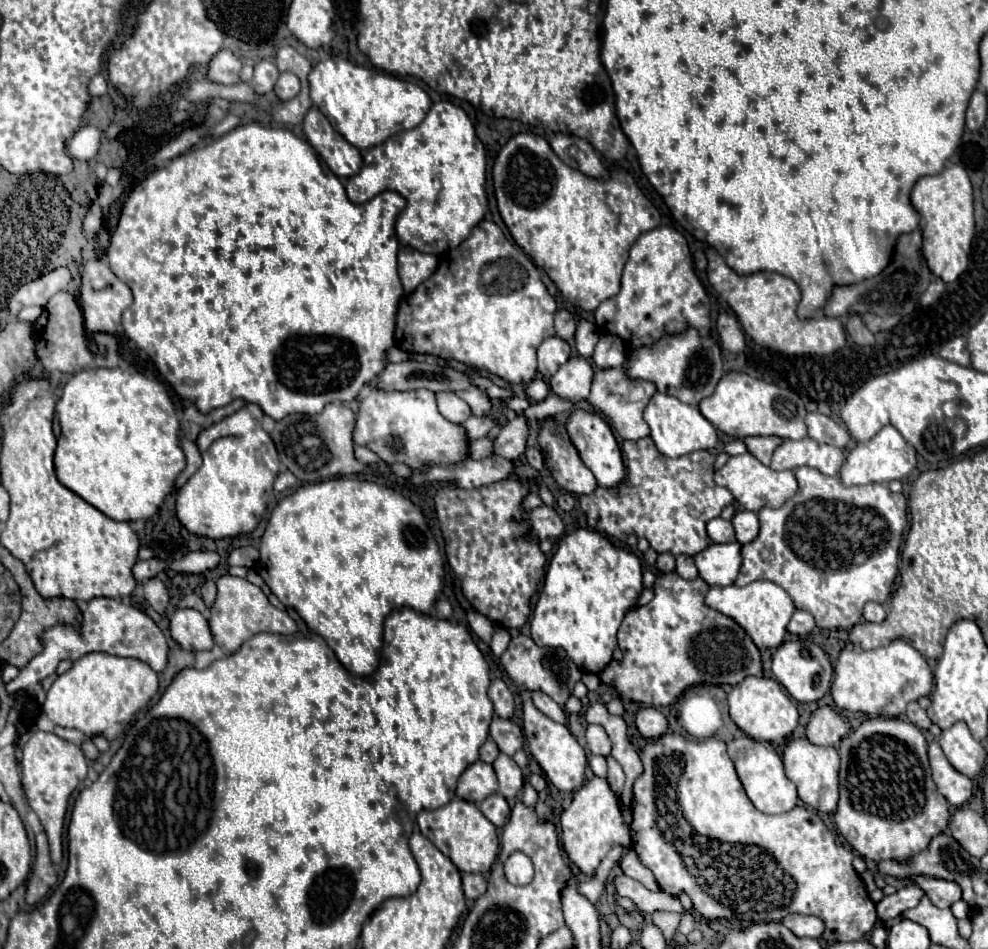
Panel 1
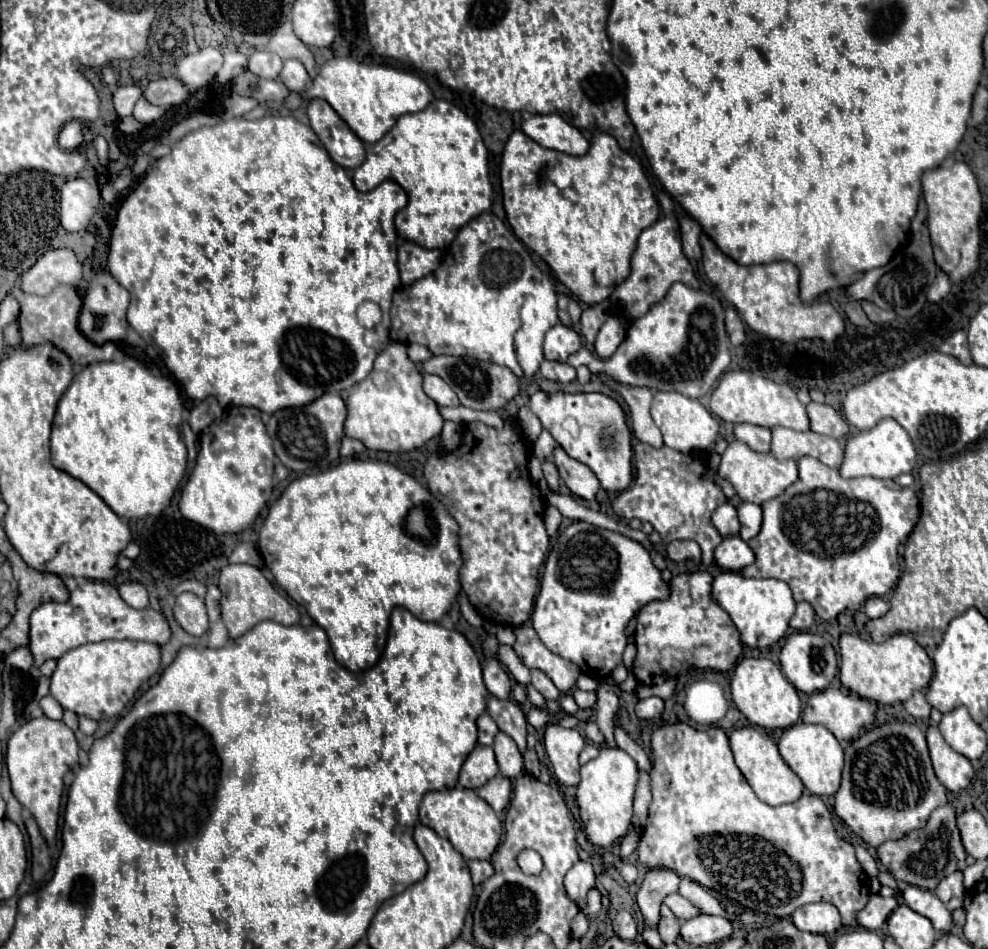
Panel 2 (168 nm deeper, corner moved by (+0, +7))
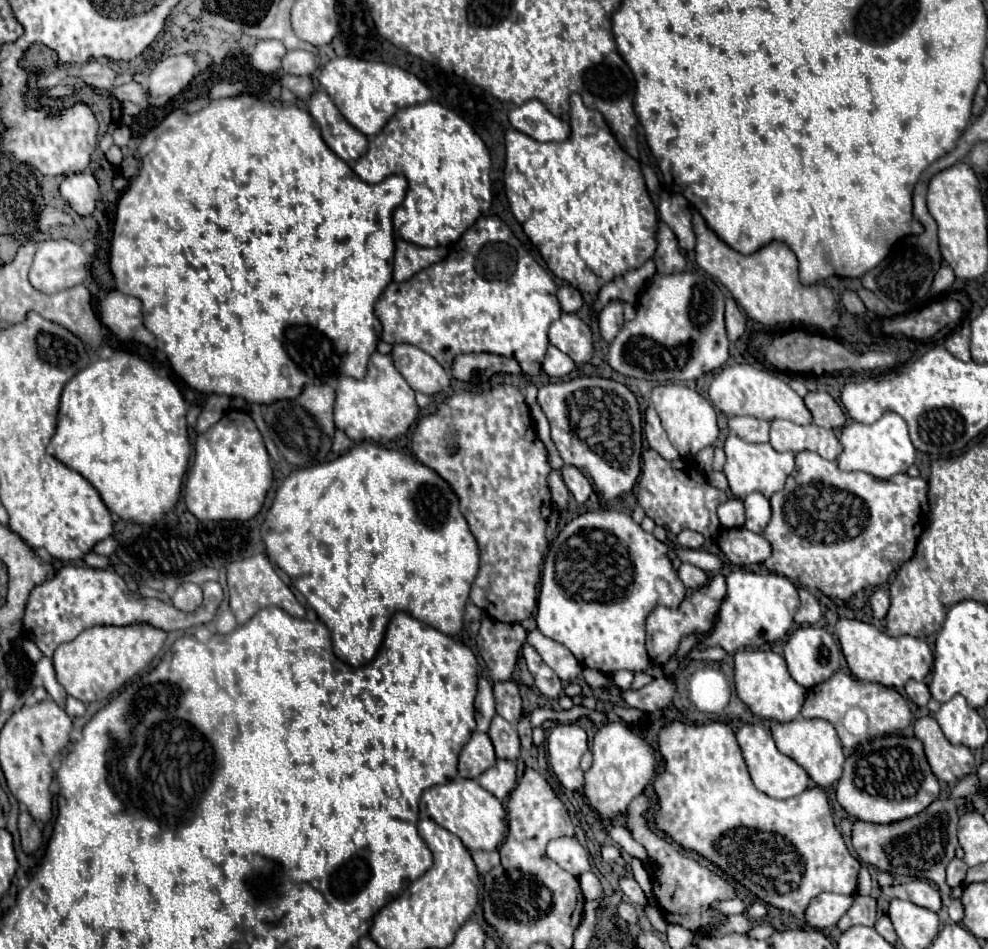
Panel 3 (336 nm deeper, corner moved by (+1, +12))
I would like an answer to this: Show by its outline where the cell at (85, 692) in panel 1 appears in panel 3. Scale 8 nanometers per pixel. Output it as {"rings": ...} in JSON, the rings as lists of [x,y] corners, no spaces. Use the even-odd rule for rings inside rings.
{"rings":[[[93,626],[83,630],[75,640],[61,644],[53,654],[55,674],[65,692],[83,704],[105,700],[113,692],[119,692],[131,678],[139,676],[159,654],[167,638],[167,632],[147,626]]]}

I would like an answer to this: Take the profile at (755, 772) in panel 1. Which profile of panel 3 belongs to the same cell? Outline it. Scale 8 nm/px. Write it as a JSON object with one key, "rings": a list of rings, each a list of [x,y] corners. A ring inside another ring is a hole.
{"rings":[[[743,724],[743,726],[739,726],[735,736],[737,736],[739,748],[743,752],[749,776],[751,776],[751,780],[753,780],[753,784],[759,792],[763,792],[771,798],[785,800],[785,798],[793,798],[793,796],[797,796],[797,794],[801,794],[803,790],[809,788],[807,772],[797,762],[793,762],[789,756],[785,756],[777,750],[771,732],[765,726],[761,726],[761,724]]]}

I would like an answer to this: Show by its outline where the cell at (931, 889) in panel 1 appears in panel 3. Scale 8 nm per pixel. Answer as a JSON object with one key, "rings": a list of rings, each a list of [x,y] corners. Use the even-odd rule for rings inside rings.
{"rings":[[[953,858],[953,860],[949,862],[949,866],[947,866],[947,884],[949,884],[951,888],[961,886],[961,884],[963,884],[963,880],[965,880],[967,868],[969,868],[969,866],[967,866],[963,860]]]}

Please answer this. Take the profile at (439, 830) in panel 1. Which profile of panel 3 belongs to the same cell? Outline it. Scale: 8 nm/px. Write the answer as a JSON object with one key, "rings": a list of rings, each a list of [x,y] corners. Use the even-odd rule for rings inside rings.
{"rings":[[[455,778],[441,786],[431,786],[423,792],[423,802],[427,806],[429,816],[445,830],[453,832],[461,838],[469,852],[475,850],[497,850],[505,838],[507,822],[503,804],[487,790],[483,790],[475,780],[469,778]]]}

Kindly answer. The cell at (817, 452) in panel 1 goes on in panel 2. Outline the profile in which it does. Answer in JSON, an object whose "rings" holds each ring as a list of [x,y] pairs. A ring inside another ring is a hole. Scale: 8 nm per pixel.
{"rings":[[[774,427],[772,429],[772,455],[780,461],[800,459],[804,455],[810,455],[828,467],[840,467],[844,449],[834,437],[828,437],[828,435],[820,435],[814,431],[798,433],[788,427]]]}

